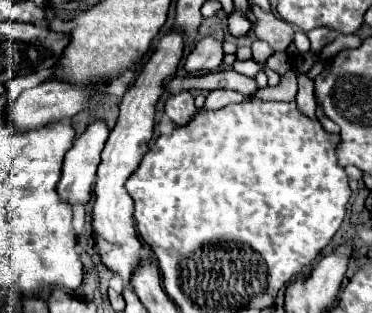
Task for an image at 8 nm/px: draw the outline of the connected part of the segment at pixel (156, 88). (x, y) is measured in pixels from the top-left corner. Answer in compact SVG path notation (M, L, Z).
M169 32L161 38L157 50L151 54L135 84L127 90L119 104L119 118L115 128L109 134L105 150L101 154L101 164L97 170L95 184L95 206L93 206L93 240L95 250L101 256L101 262L123 278L123 284L129 286L135 270L141 264L141 242L133 228L133 200L125 188L129 176L137 170L145 150L149 148L149 140L153 138L153 118L155 104L161 96L161 88L167 76L173 76L177 64L183 56L183 38L179 32Z

